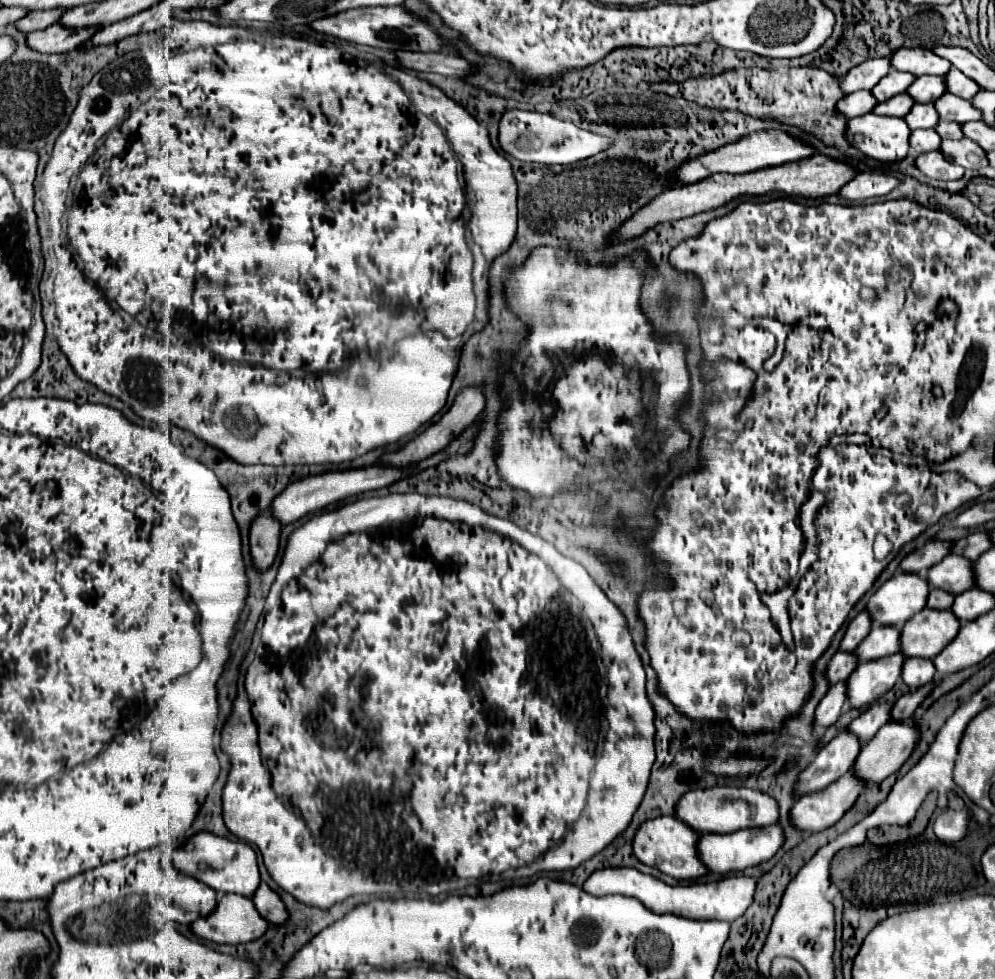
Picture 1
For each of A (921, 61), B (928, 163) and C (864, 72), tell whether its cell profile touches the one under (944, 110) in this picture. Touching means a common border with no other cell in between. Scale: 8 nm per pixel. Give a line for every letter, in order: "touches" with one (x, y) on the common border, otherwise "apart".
A: apart
B: apart
C: apart

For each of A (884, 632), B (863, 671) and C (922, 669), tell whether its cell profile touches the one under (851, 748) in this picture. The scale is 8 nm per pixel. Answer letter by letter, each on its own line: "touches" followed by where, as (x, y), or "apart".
A: apart
B: apart
C: apart

